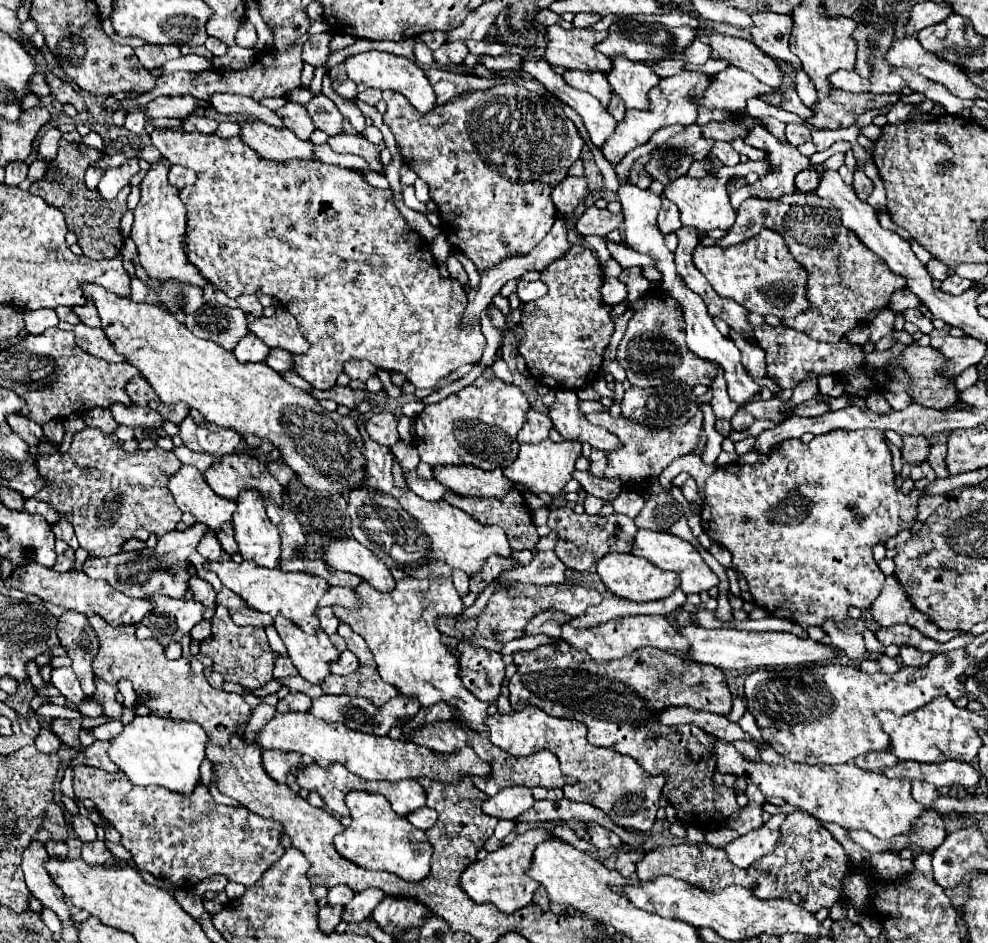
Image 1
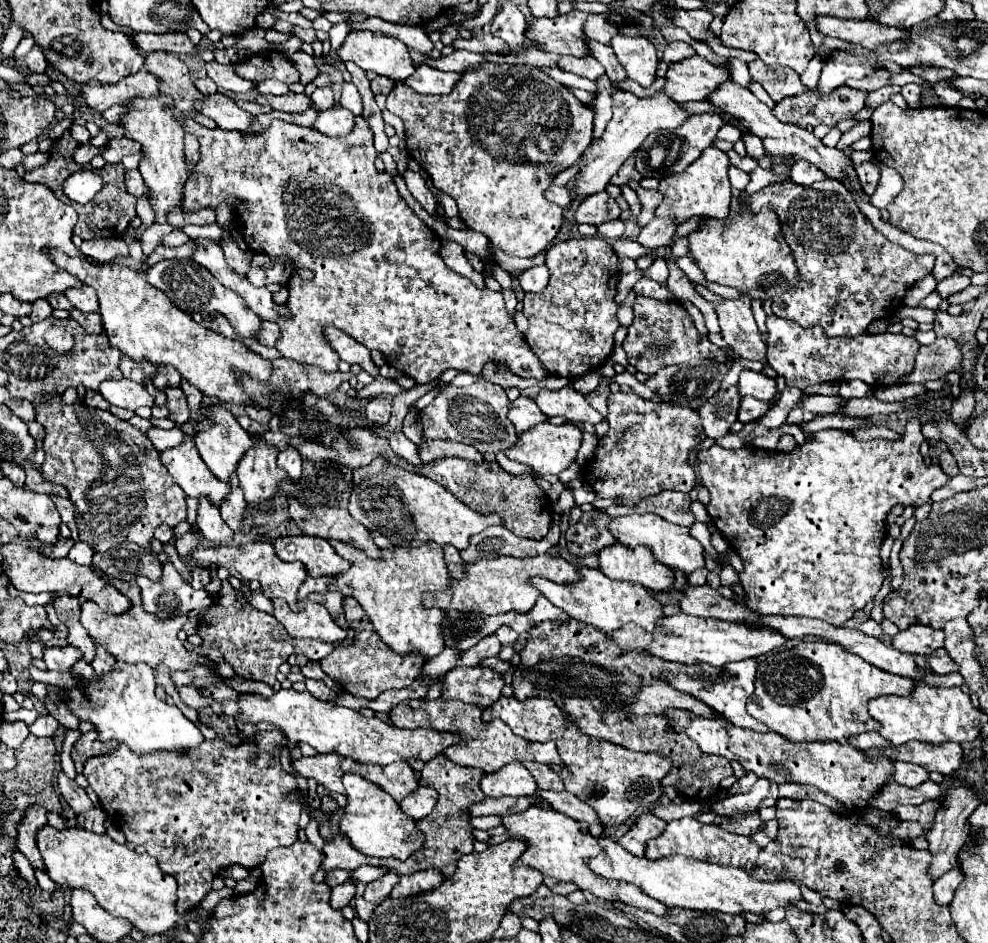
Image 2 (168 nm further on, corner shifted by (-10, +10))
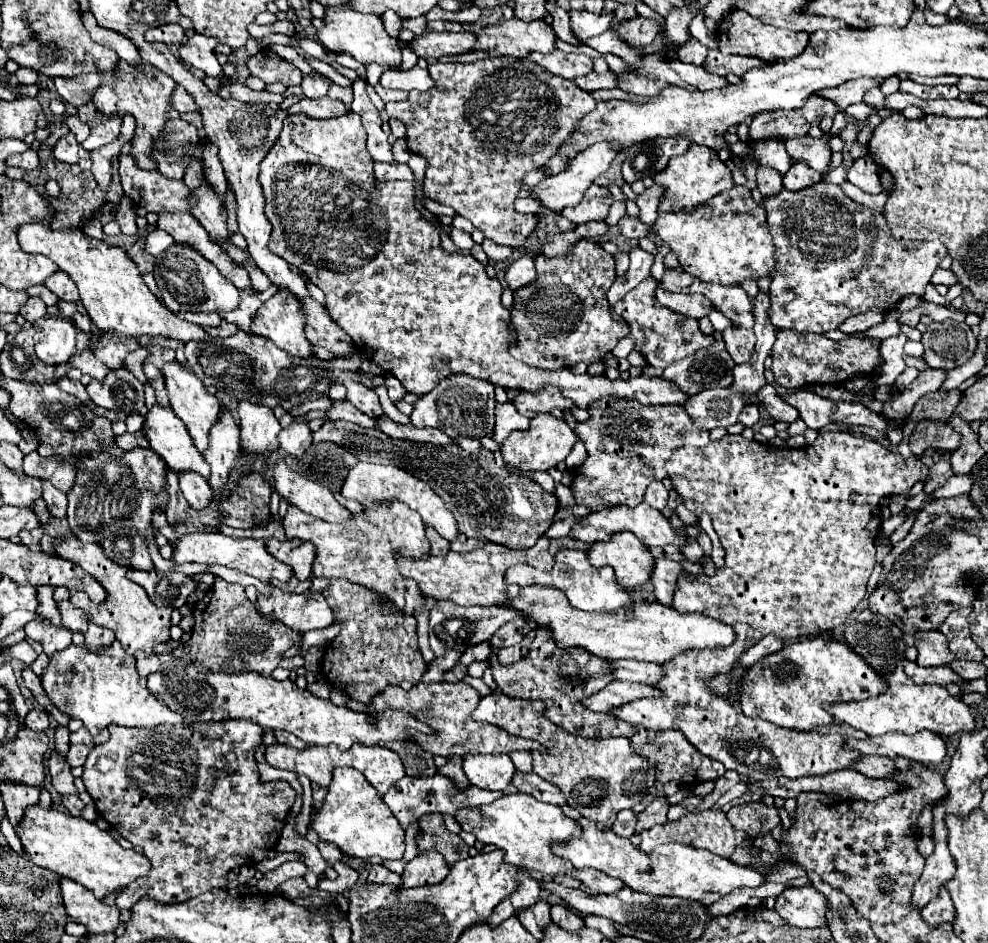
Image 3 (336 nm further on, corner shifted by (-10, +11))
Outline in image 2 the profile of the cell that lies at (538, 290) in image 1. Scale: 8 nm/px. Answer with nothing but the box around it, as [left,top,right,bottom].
[517,266,549,292]

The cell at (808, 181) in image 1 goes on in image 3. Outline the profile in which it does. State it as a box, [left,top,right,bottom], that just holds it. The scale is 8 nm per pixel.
[783,161,821,191]

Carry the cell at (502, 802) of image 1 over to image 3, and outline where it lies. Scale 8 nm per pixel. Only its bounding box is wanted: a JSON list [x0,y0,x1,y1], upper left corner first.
[463,755,517,791]

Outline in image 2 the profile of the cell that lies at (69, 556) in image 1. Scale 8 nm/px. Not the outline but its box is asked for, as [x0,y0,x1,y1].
[37,538,73,558]

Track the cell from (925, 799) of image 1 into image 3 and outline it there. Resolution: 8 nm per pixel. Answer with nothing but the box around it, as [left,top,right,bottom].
[855,757,897,779]

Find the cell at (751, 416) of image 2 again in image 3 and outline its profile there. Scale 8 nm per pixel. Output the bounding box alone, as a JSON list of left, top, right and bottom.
[739,403,759,427]

